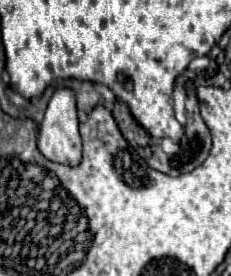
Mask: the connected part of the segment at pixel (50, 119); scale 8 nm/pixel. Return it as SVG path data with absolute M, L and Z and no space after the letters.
M72 89L54 91L44 119L38 127L40 153L56 163L76 165L82 157L82 141L78 133L76 99Z

